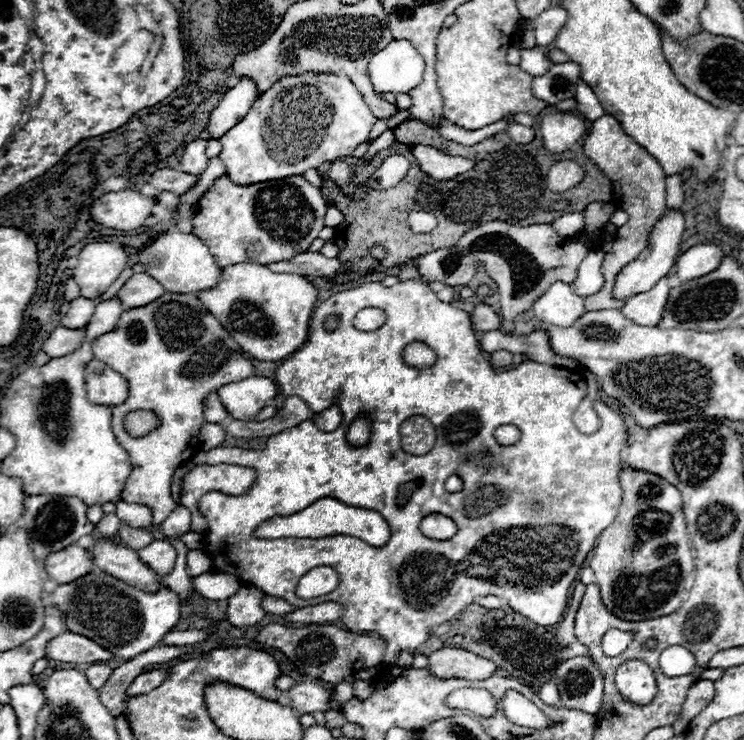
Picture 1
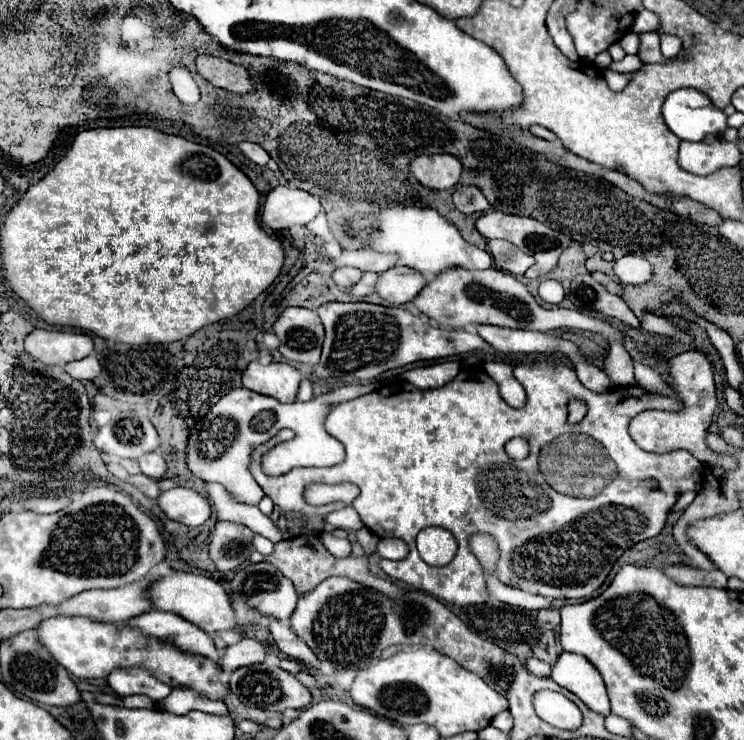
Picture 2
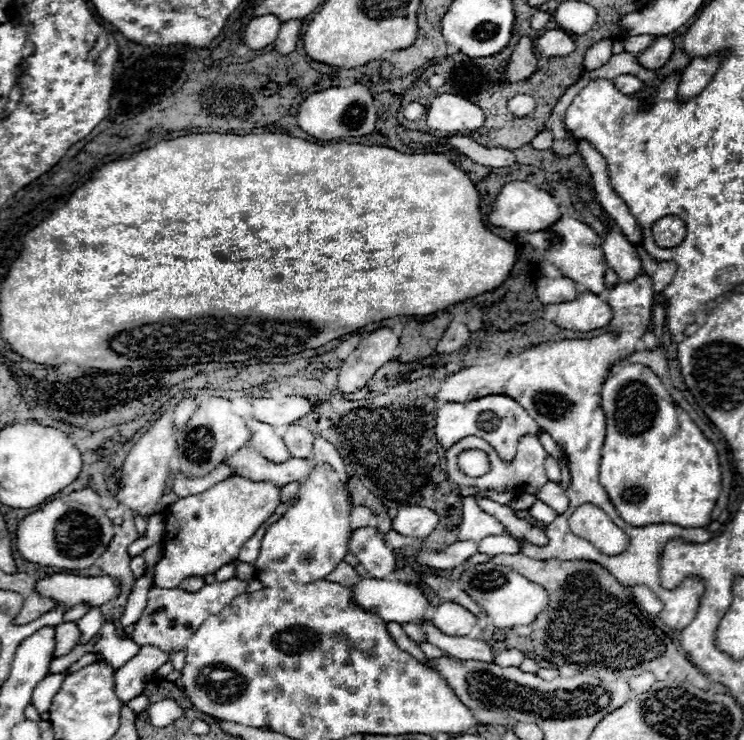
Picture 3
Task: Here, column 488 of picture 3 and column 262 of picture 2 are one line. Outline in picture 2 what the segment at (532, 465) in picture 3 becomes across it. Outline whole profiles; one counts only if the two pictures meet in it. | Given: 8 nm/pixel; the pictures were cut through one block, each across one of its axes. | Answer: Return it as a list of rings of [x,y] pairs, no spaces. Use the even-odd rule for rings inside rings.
[[[534,362],[534,364],[522,364],[522,366],[515,366],[512,374],[514,374],[514,378],[526,388],[526,396],[528,396],[524,408],[520,408],[520,410],[508,406],[508,404],[500,398],[498,388],[494,388],[494,380],[492,380],[486,372],[482,372],[482,370],[478,370],[478,368],[466,368],[466,370],[462,370],[462,372],[456,376],[456,380],[444,384],[442,388],[434,388],[434,390],[420,390],[420,388],[408,384],[408,382],[404,382],[404,384],[390,384],[390,386],[384,386],[384,388],[372,392],[372,394],[364,394],[364,396],[360,396],[360,398],[342,402],[342,404],[334,406],[332,412],[328,414],[326,430],[328,430],[334,438],[338,438],[338,440],[344,444],[344,448],[346,448],[346,458],[344,458],[344,462],[340,462],[340,464],[336,464],[336,466],[332,466],[332,468],[292,468],[290,472],[286,472],[286,474],[282,474],[282,476],[266,476],[266,474],[262,472],[262,456],[264,456],[268,450],[272,450],[276,444],[286,442],[286,440],[292,438],[292,430],[280,430],[272,440],[268,440],[266,444],[256,446],[256,450],[252,452],[252,460],[250,460],[250,472],[252,472],[252,476],[256,478],[256,482],[262,486],[262,490],[266,492],[266,496],[270,496],[270,498],[274,500],[276,506],[280,506],[284,512],[294,512],[294,510],[300,510],[300,512],[302,512],[302,518],[296,520],[296,522],[292,522],[290,516],[288,516],[288,528],[294,532],[294,536],[298,536],[300,532],[316,530],[318,524],[320,524],[320,520],[324,520],[324,514],[334,512],[334,510],[340,510],[340,508],[344,506],[342,502],[332,502],[332,504],[326,504],[326,506],[310,506],[310,504],[304,500],[304,490],[306,490],[306,486],[310,486],[310,484],[340,484],[340,482],[352,482],[352,484],[356,484],[356,486],[360,488],[360,494],[354,498],[352,508],[360,514],[362,522],[381,539],[399,538],[410,546],[410,554],[408,554],[404,560],[392,560],[392,562],[388,562],[388,566],[380,566],[380,568],[382,568],[390,578],[398,578],[398,580],[402,580],[402,582],[406,582],[406,584],[410,584],[410,586],[414,586],[414,588],[418,588],[418,590],[424,590],[424,592],[428,592],[428,594],[432,594],[432,596],[436,596],[436,598],[440,598],[440,600],[446,600],[446,602],[450,602],[450,604],[456,604],[456,606],[468,606],[468,602],[470,602],[470,604],[476,604],[476,602],[482,602],[482,600],[486,598],[486,594],[488,594],[488,590],[486,590],[486,572],[484,572],[484,568],[480,566],[480,562],[476,560],[474,552],[472,552],[470,546],[468,546],[468,540],[470,540],[472,534],[490,534],[490,536],[494,536],[494,540],[496,540],[496,544],[498,544],[498,550],[500,550],[500,558],[498,558],[498,562],[496,562],[496,576],[498,576],[498,580],[504,582],[506,586],[510,586],[510,588],[520,588],[520,590],[526,590],[526,592],[532,592],[532,594],[540,594],[540,596],[546,596],[546,598],[584,598],[584,596],[590,596],[594,590],[600,588],[600,584],[606,580],[608,572],[612,570],[614,562],[616,562],[630,546],[634,546],[636,542],[642,542],[642,540],[648,540],[648,538],[660,534],[660,530],[664,528],[668,510],[670,510],[670,506],[678,500],[680,494],[684,494],[684,492],[688,492],[688,490],[696,490],[696,492],[700,490],[702,478],[704,478],[704,464],[700,464],[700,462],[698,462],[690,452],[686,452],[686,450],[672,450],[672,452],[666,452],[666,454],[644,452],[644,450],[640,450],[638,446],[634,446],[634,440],[632,440],[630,434],[628,434],[628,424],[630,424],[630,420],[632,420],[636,414],[644,412],[644,410],[668,410],[668,412],[678,412],[678,410],[680,410],[680,404],[678,404],[676,400],[672,400],[672,398],[664,398],[664,396],[646,396],[645,390],[639,386],[621,388],[621,390],[608,392],[608,394],[598,394],[598,392],[586,390],[586,388],[578,382],[576,372],[567,364],[562,364],[562,362]],[[574,398],[586,402],[588,412],[586,412],[586,416],[584,416],[584,420],[582,420],[580,424],[566,424],[566,418],[568,418],[568,402],[574,400]],[[562,434],[588,434],[588,436],[592,436],[596,442],[600,442],[600,444],[606,448],[608,456],[614,460],[614,464],[616,464],[616,468],[618,468],[618,476],[604,488],[604,492],[600,492],[600,496],[586,498],[586,500],[576,500],[576,498],[572,498],[572,496],[564,496],[564,494],[556,492],[552,486],[546,484],[542,472],[538,470],[538,454],[540,454],[540,450],[542,450],[544,444],[552,442],[556,436],[562,436]],[[516,436],[522,436],[522,438],[526,438],[526,440],[530,442],[530,454],[528,454],[524,460],[514,460],[514,458],[510,458],[510,456],[504,452],[504,444],[506,444],[510,438],[516,438]],[[624,510],[628,510],[628,520],[620,520],[620,512],[624,512]],[[426,526],[442,526],[442,528],[448,528],[448,530],[454,534],[454,538],[458,540],[458,552],[456,552],[454,560],[446,564],[446,566],[432,567],[422,561],[420,556],[418,556],[416,546],[414,546],[414,540],[416,540],[416,534],[418,534],[422,528],[426,528]]]

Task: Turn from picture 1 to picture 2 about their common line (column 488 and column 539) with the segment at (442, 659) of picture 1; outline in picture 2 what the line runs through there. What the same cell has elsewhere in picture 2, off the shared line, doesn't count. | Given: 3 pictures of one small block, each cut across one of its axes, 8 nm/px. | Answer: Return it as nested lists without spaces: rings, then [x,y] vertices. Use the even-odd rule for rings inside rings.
[[[528,658],[526,662],[526,668],[528,668],[528,672],[532,672],[532,674],[536,674],[536,676],[550,676],[550,666],[548,664],[544,664],[544,662],[540,662],[538,658]]]

